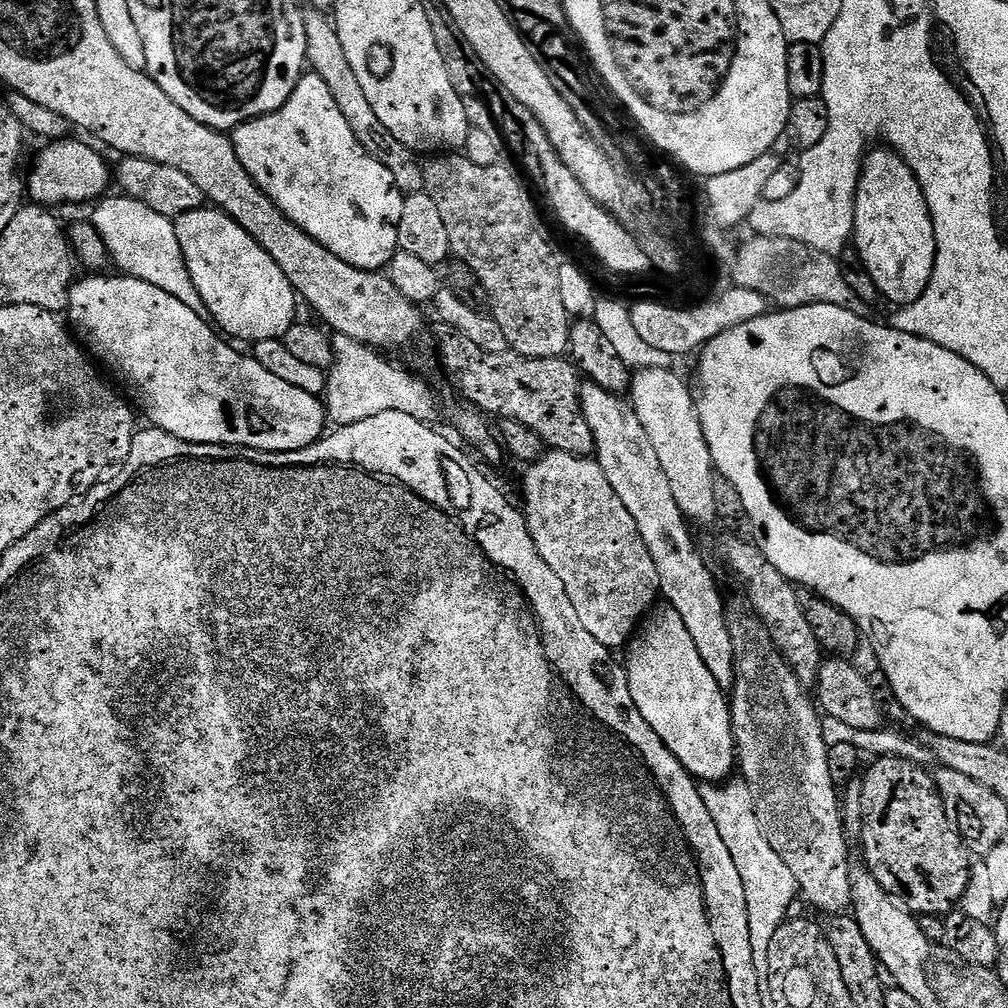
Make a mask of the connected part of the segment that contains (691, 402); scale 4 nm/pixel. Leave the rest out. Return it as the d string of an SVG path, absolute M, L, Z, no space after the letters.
M672 368L639 369L632 378L630 403L634 414L638 414L638 422L642 422L642 430L646 430L654 451L658 453L658 462L662 462L662 471L670 481L670 491L674 493L674 502L678 502L678 510L682 510L682 514L693 525L715 525L717 518L714 506L714 478L717 473L714 471L710 446L706 446L706 434L702 434L702 422L698 418L696 397L689 381L687 384Z

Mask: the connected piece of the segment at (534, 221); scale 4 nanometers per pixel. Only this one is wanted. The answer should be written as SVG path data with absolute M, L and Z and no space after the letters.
M440 154L429 159L424 164L424 191L430 198L434 198L434 206L438 206L438 211L442 214L442 222L446 226L446 234L450 234L451 255L457 256L474 275L480 279L480 284L492 295L492 300L496 303L496 309L491 309L492 315L502 326L502 334L506 334L508 346L511 351L517 352L520 356L529 356L535 360L554 360L563 357L569 351L568 335L572 329L570 317L566 310L566 305L562 302L562 289L560 282L560 266L562 257L556 253L556 248L552 245L552 236L548 233L548 228L544 225L544 220L540 217L540 212L536 209L536 200L532 197L530 189L524 185L524 180L512 168L504 168L503 163L494 166L478 166L467 154Z

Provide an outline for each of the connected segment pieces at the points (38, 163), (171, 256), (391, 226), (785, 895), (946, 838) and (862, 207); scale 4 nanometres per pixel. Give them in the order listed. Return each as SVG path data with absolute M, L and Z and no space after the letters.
M69 138L43 145L44 149L32 164L32 173L29 171L26 176L26 192L31 203L41 206L84 204L87 200L99 201L109 191L108 183L114 180L113 169L108 169L107 162L91 148L91 143L88 144Z
M108 194L95 205L90 216L90 223L96 228L105 244L111 263L117 264L119 271L126 276L133 276L142 282L150 282L150 286L158 286L158 290L166 290L166 294L178 298L185 306L190 306L194 314L207 317L206 302L202 302L202 294L198 294L190 270L186 268L186 258L182 256L182 246L178 246L178 234L174 220L163 217L157 211L146 206L142 201L125 194L112 196Z
M315 74L301 76L294 94L290 94L290 98L281 106L280 111L272 112L268 116L259 116L257 120L247 120L245 124L239 124L236 128L231 129L230 135L234 150L238 154L238 160L242 162L242 166L246 166L246 174L250 174L250 178L254 178L256 185L274 202L274 206L278 206L278 210L282 210L282 214L286 214L286 218L290 218L290 222L294 222L303 232L310 234L310 238L314 238L322 246L326 246L326 250L330 250L330 254L342 258L342 262L346 262L358 270L378 272L387 269L392 256L400 246L398 226L402 222L405 193L401 192L395 184L390 170L377 158L372 157L362 146L362 142L358 142L358 138L354 138L354 130L350 130L350 122L346 122L342 110L338 110L338 102L334 102L334 94L330 94L330 86L326 86L326 82L322 82L320 76Z
M732 778L727 782L704 782L699 785L702 794L702 802L706 802L706 810L710 810L710 818L714 818L714 826L718 826L718 835L722 838L722 842L726 842L726 850L730 850L730 858L734 858L734 866L738 866L738 874L742 877L742 890L746 890L746 914L750 922L750 950L754 954L754 970L758 974L758 994L767 997L769 995L768 983L770 982L770 966L768 962L768 951L770 950L770 942L774 942L774 934L778 934L778 930L789 919L788 907L795 902L796 896L798 900L798 889L796 887L796 879L794 874L790 874L790 866L786 866L786 862L782 862L782 858L778 858L778 854L774 854L774 846L770 846L770 842L766 842L766 838L760 829L758 822L758 814L754 810L754 794L750 794L750 786L742 778Z
M881 756L871 761L872 765L868 768L868 773L862 776L864 785L862 786L862 798L858 801L860 808L860 840L864 843L864 860L869 872L874 874L874 878L880 885L886 889L892 896L898 897L904 901L906 907L910 909L917 917L924 916L943 917L945 914L953 911L959 905L960 899L964 897L964 891L968 885L968 879L972 873L973 861L970 859L968 847L964 845L962 839L956 832L956 828L950 822L950 818L946 818L946 806L942 806L942 798L940 797L940 789L937 788L933 773L927 767L915 764L909 760L902 758L894 758L893 756Z
M876 146L865 155L860 169L860 181L856 191L854 210L854 247L862 258L874 286L878 286L881 297L889 300L892 306L903 306L918 302L934 274L936 261L936 239L934 222L928 213L926 198L918 178L899 152L888 146Z

